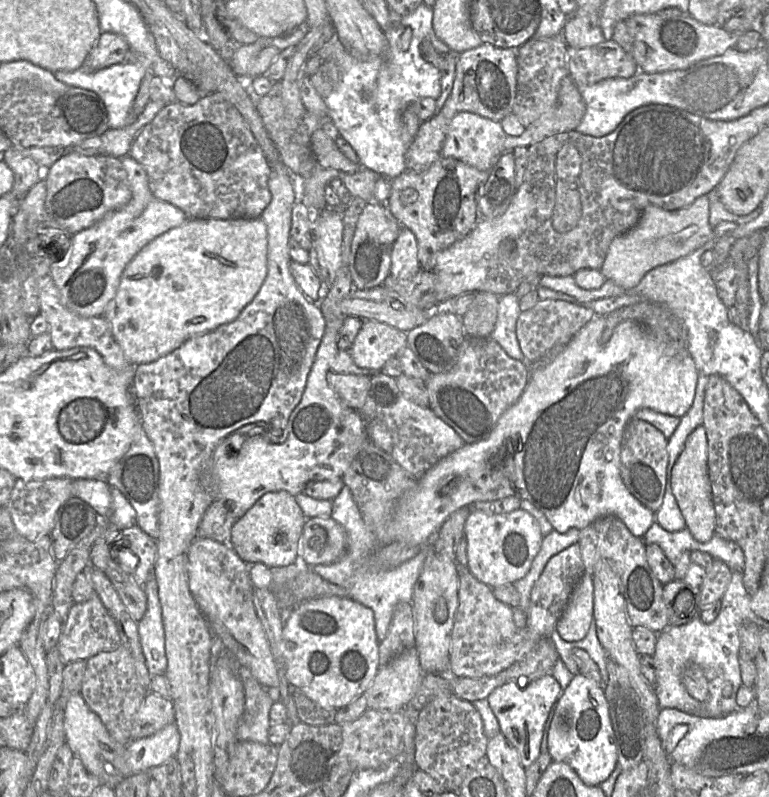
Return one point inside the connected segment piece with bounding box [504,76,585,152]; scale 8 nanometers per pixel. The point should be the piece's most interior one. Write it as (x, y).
(568, 111)

